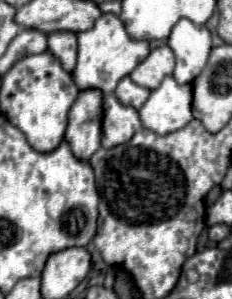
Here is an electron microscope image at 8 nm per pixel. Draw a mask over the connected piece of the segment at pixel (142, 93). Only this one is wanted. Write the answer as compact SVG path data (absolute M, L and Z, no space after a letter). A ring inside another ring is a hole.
M123 77L115 89L115 97L123 103L123 105L131 105L135 109L141 109L141 105L147 101L149 97L149 89L133 83L129 77Z

